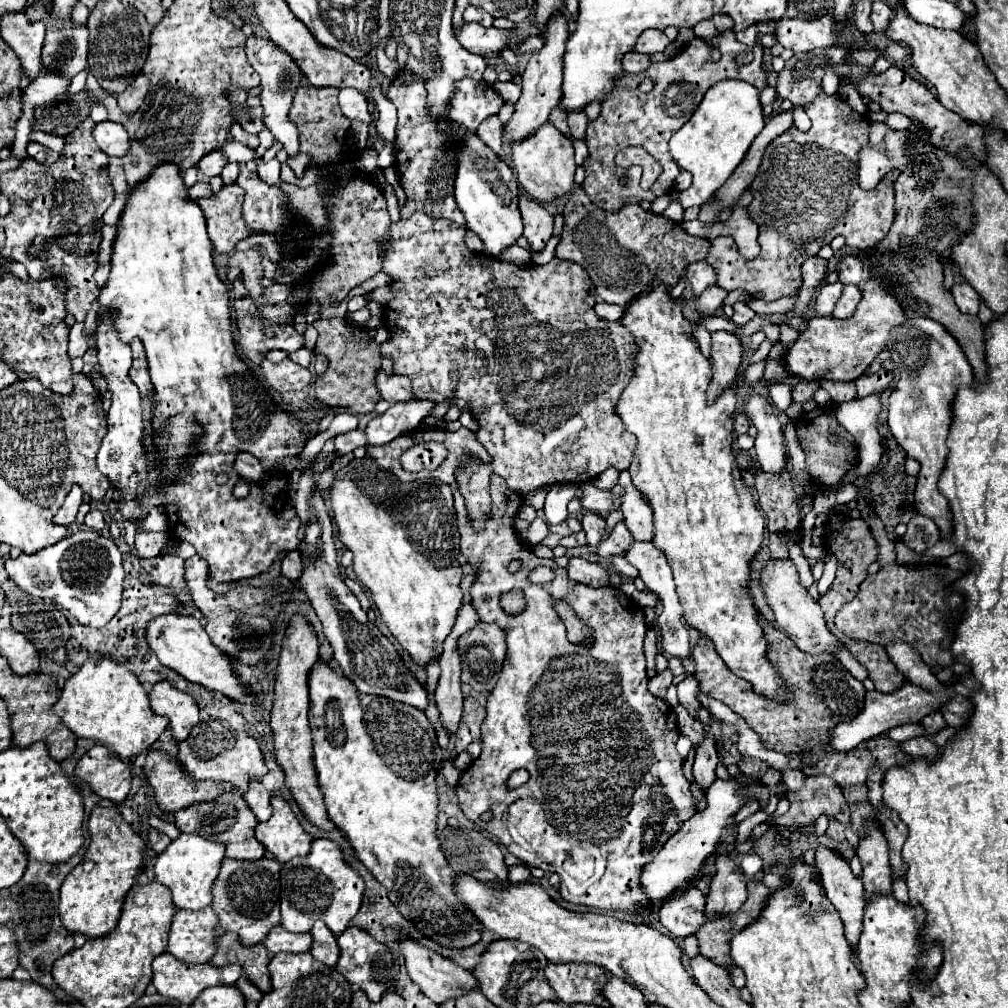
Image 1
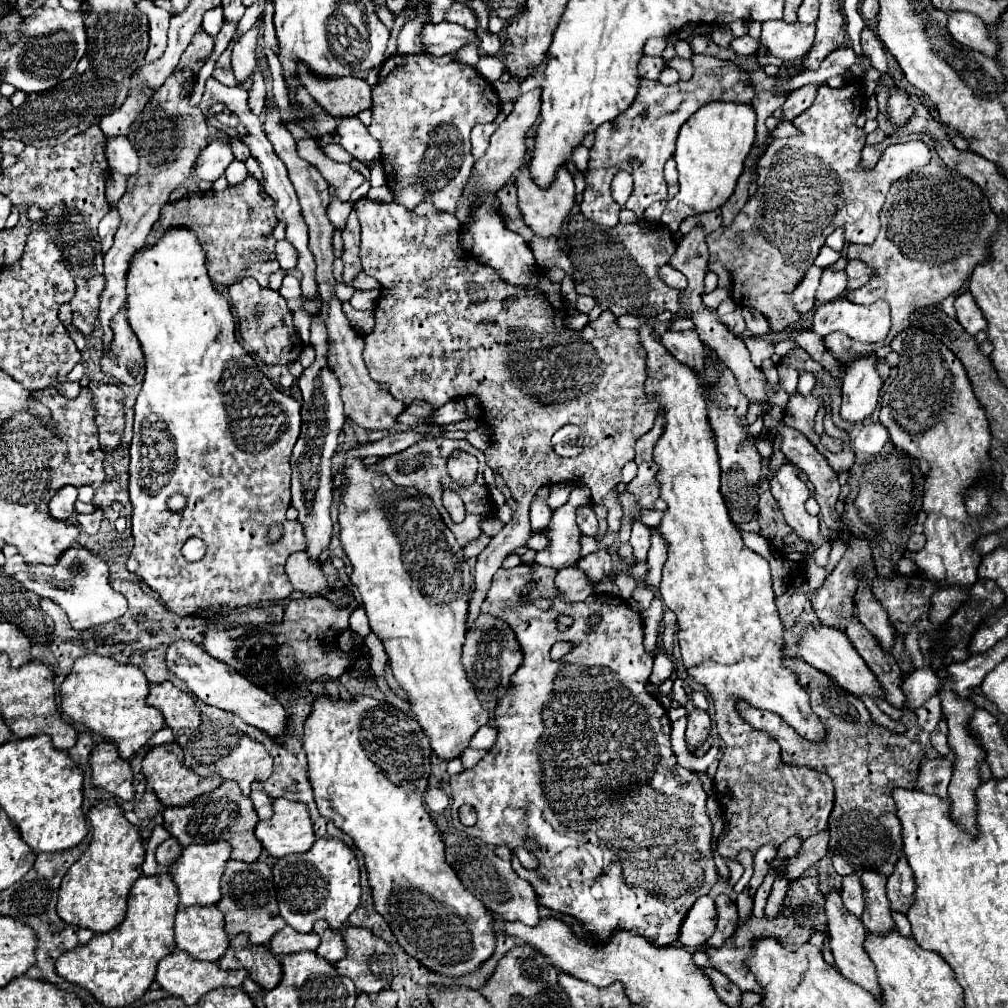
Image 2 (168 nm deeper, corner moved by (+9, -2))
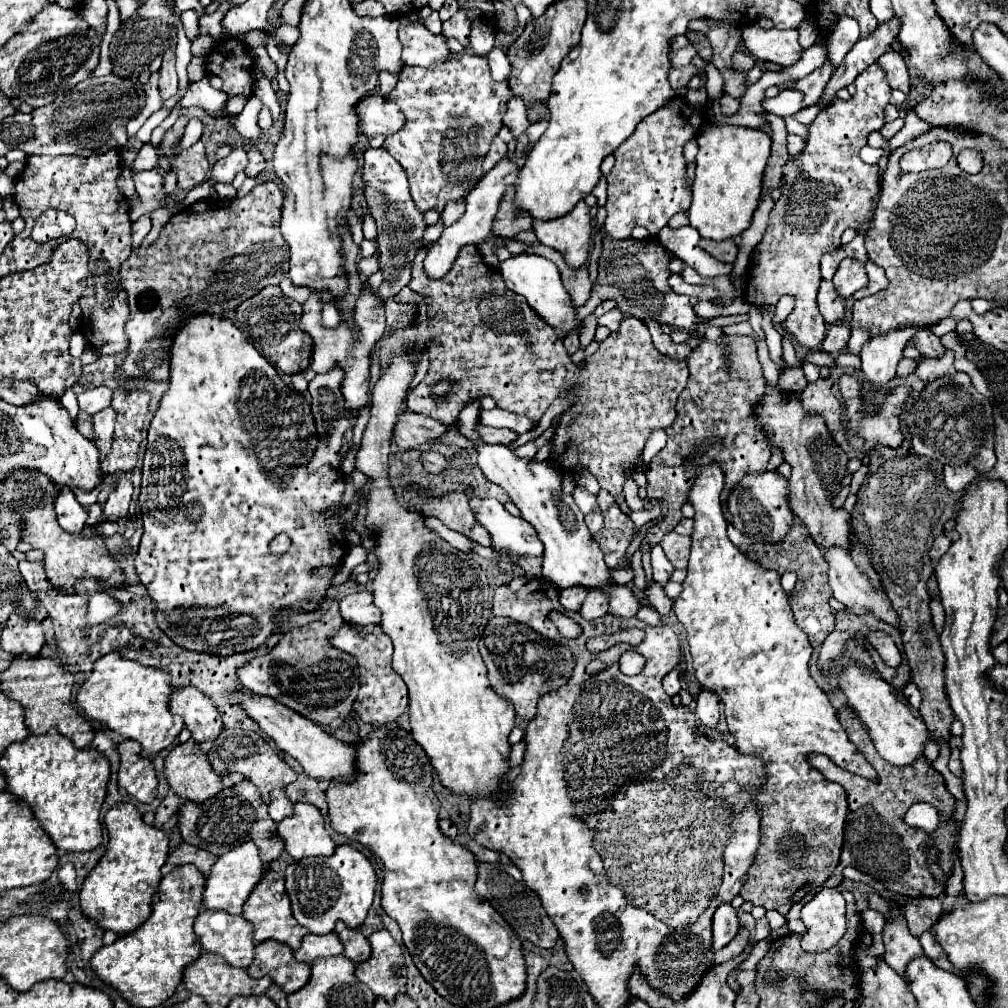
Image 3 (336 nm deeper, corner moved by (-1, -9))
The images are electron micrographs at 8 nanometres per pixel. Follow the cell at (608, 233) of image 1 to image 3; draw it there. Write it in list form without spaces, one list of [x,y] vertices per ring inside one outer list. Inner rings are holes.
[[[644,238],[644,240],[604,240],[602,252],[598,260],[598,280],[592,288],[590,300],[578,308],[576,316],[582,320],[584,316],[592,314],[592,310],[604,300],[616,300],[618,310],[624,316],[636,316],[642,322],[656,320],[658,324],[668,324],[680,330],[692,330],[696,324],[696,314],[690,304],[688,296],[680,296],[668,288],[668,264],[670,252],[660,244],[658,238]]]

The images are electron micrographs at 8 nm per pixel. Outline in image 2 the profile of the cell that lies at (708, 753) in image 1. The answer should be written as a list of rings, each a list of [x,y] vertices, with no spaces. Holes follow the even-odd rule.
[[[692,709],[688,713],[688,729],[686,729],[686,743],[688,747],[696,747],[698,743],[702,743],[708,733],[710,733],[710,717],[706,711],[702,709]]]

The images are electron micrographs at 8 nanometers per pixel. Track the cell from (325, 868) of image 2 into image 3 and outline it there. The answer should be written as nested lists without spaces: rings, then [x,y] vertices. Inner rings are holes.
[[[348,844],[338,846],[328,858],[302,858],[292,862],[284,872],[284,880],[294,918],[312,934],[330,934],[338,920],[348,928],[358,928],[366,918],[376,890],[376,872],[370,860]]]

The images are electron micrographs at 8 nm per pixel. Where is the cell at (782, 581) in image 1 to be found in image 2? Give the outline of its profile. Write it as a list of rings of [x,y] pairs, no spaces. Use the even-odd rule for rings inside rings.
[[[808,627],[800,639],[800,655],[802,659],[812,665],[814,669],[826,673],[830,679],[834,679],[842,689],[846,689],[848,693],[856,695],[856,697],[862,697],[862,695],[868,695],[868,697],[880,697],[884,699],[884,689],[882,685],[878,683],[878,679],[874,677],[874,673],[870,671],[870,667],[864,663],[864,659],[858,655],[858,651],[854,649],[854,645],[850,643],[850,639],[838,631],[838,629],[832,629],[832,627]]]

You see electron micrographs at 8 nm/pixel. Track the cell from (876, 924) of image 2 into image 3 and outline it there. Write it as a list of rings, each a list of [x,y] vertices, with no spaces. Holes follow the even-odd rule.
[[[888,900],[890,906],[890,918],[884,924],[884,960],[888,966],[892,966],[900,976],[904,976],[904,968],[912,958],[922,956],[922,946],[918,938],[914,938],[908,932],[906,920],[904,920],[904,908],[900,908],[894,900]]]

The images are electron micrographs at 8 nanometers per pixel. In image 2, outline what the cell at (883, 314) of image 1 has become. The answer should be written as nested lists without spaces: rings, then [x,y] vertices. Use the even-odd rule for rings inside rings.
[[[930,133],[918,135],[930,145],[932,159],[920,173],[896,179],[886,203],[880,211],[882,229],[870,245],[848,245],[850,259],[866,261],[866,265],[890,265],[874,267],[876,277],[858,291],[849,291],[846,299],[859,305],[870,305],[878,299],[886,299],[892,309],[892,329],[888,337],[878,343],[858,343],[846,333],[830,333],[824,341],[834,357],[848,365],[860,355],[888,345],[892,337],[910,325],[910,315],[922,307],[940,307],[948,295],[954,295],[968,283],[974,267],[990,257],[990,237],[998,229],[998,217],[994,215],[990,201],[974,185],[974,181],[948,169],[934,151],[934,137]]]

